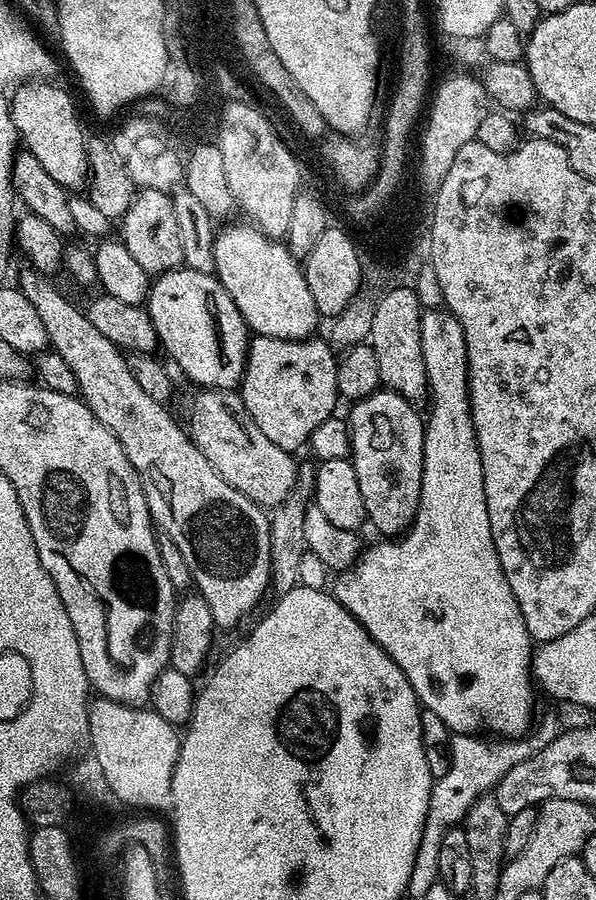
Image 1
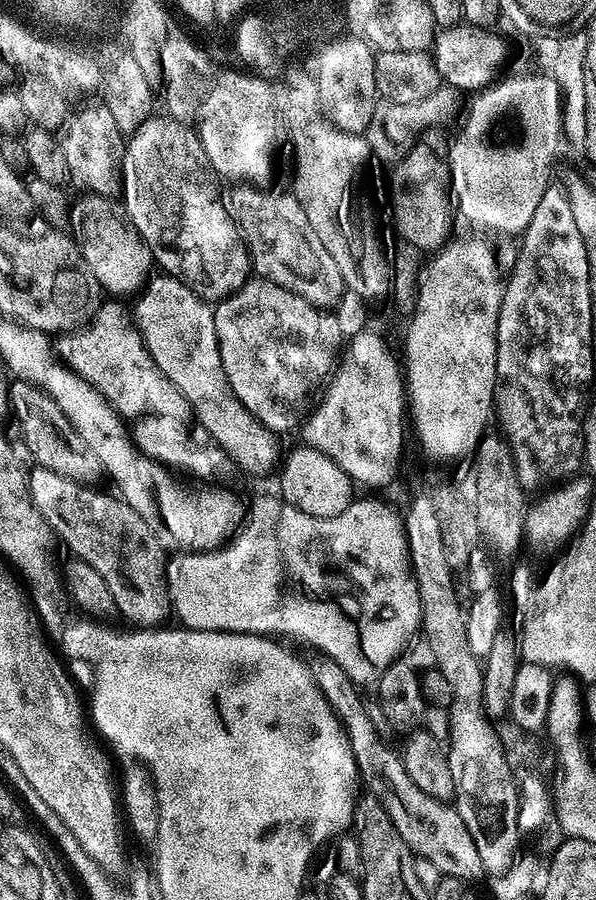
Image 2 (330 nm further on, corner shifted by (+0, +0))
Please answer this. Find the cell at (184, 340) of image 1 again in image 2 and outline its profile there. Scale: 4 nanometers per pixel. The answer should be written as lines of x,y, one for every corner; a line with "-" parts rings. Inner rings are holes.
94,195
87,199
71,209
71,223
80,239
78,252
89,277
116,298
139,293
154,272
154,261
146,242
128,223
121,209
112,205
115,203
111,199

